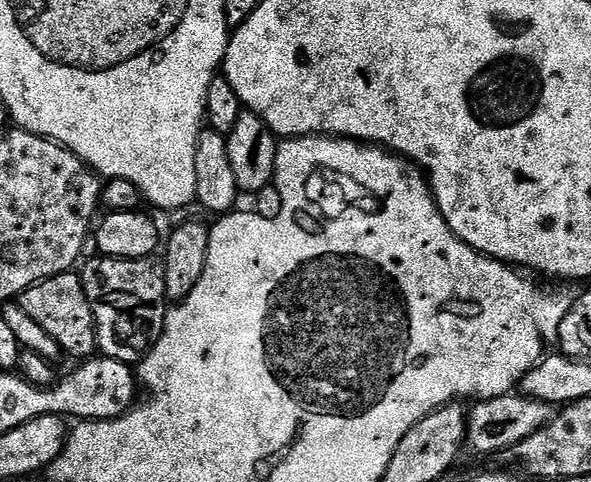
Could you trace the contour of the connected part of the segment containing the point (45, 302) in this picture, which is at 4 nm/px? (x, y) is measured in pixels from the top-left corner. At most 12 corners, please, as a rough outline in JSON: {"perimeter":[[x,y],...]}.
{"perimeter":[[79,272],[59,273],[18,303],[67,356],[97,352]]}

